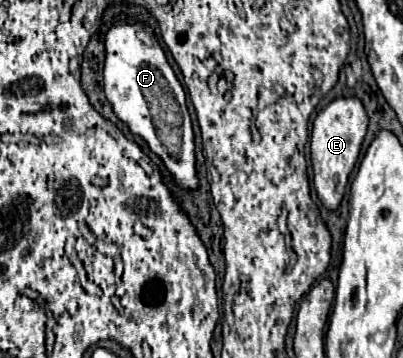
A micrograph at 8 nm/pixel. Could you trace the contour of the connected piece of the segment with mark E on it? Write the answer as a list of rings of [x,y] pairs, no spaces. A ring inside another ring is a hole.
[[[339,96],[331,100],[313,120],[313,132],[311,132],[311,166],[313,166],[313,182],[317,188],[317,194],[321,202],[335,210],[345,194],[345,186],[349,180],[349,174],[359,158],[363,138],[367,134],[367,112],[357,96]]]

